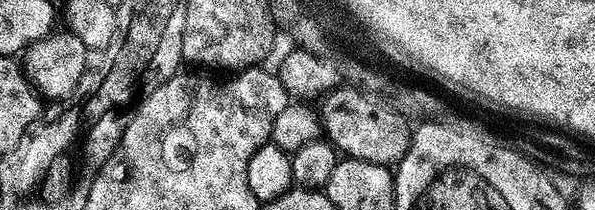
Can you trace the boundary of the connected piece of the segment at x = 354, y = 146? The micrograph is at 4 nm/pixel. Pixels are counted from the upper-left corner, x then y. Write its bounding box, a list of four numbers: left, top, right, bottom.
[320,85,410,165]

